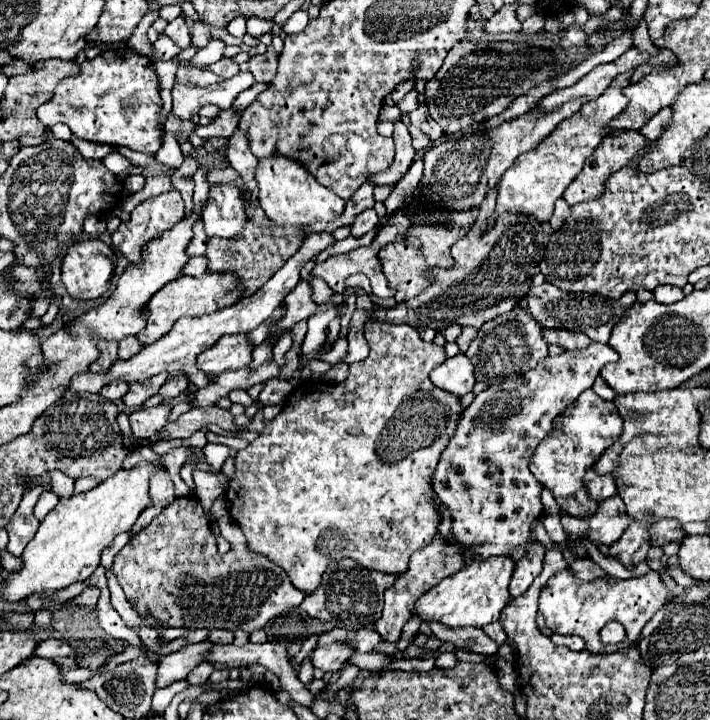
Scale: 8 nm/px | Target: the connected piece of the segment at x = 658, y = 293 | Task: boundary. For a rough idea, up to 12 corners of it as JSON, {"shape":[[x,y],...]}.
{"shape":[[658,286],[652,294],[662,304],[684,298],[682,288]]}

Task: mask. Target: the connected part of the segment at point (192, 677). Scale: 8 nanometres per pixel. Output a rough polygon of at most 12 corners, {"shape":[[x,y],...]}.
{"shape":[[200,662],[190,674],[188,684],[198,686],[210,678],[212,668]]}

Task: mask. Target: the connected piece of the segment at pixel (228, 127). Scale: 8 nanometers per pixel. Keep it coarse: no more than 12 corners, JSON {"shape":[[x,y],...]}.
{"shape":[[220,112],[208,126],[198,126],[200,138],[232,136],[238,128],[240,116]]}

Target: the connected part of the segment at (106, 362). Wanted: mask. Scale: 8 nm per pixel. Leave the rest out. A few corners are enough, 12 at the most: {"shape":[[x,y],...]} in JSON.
{"shape":[[98,342],[92,372],[106,372],[118,360],[118,342]]}

